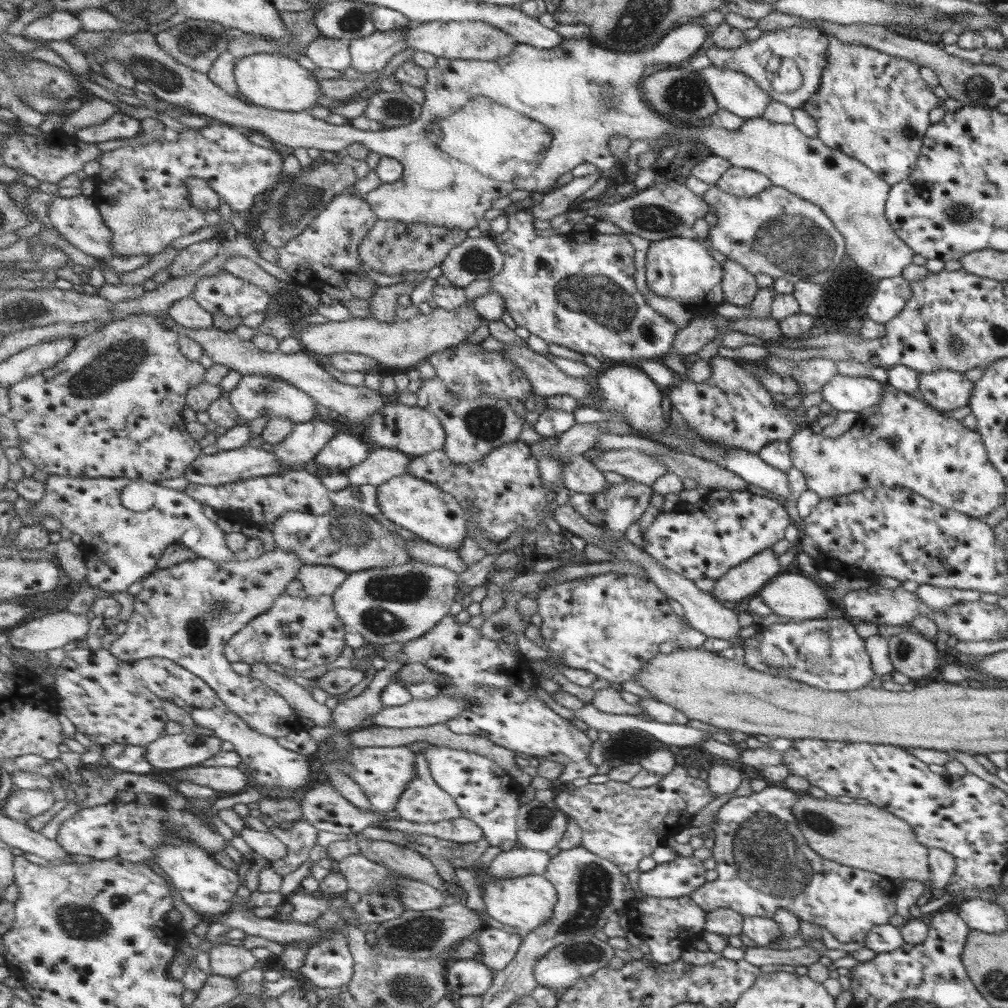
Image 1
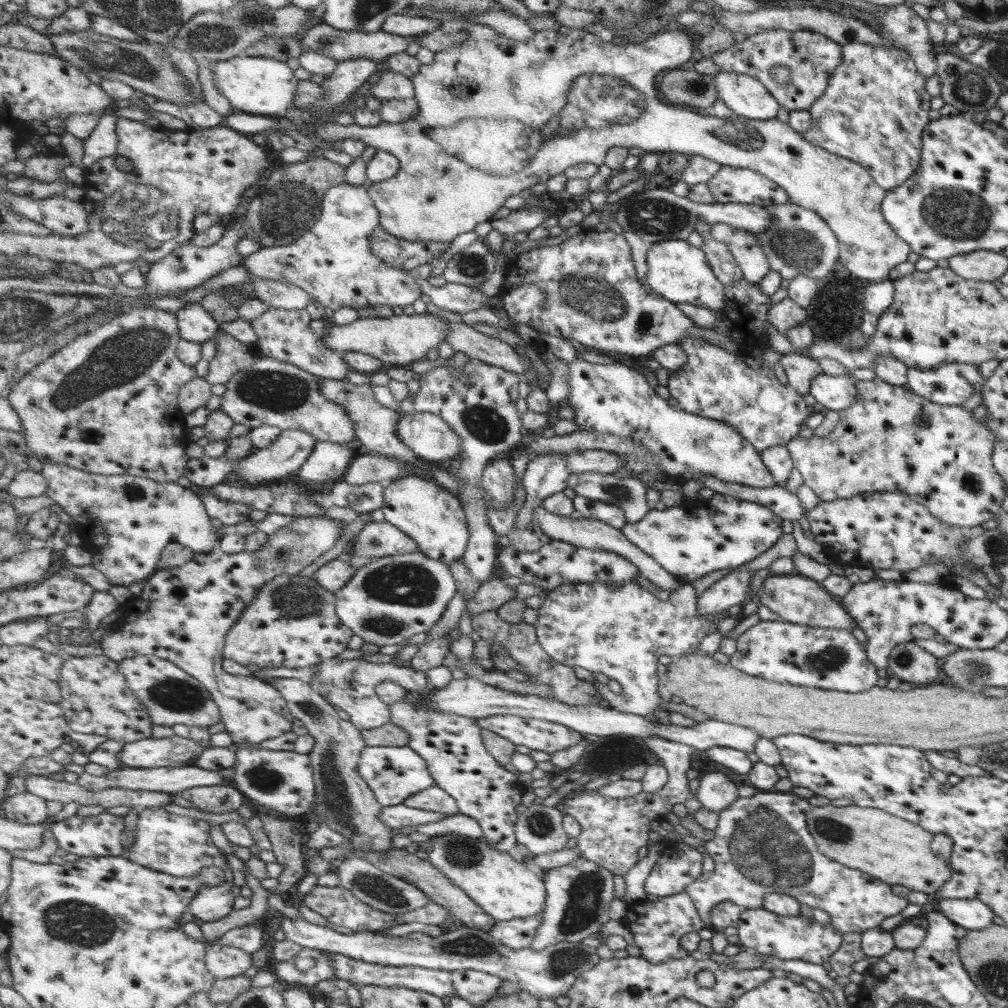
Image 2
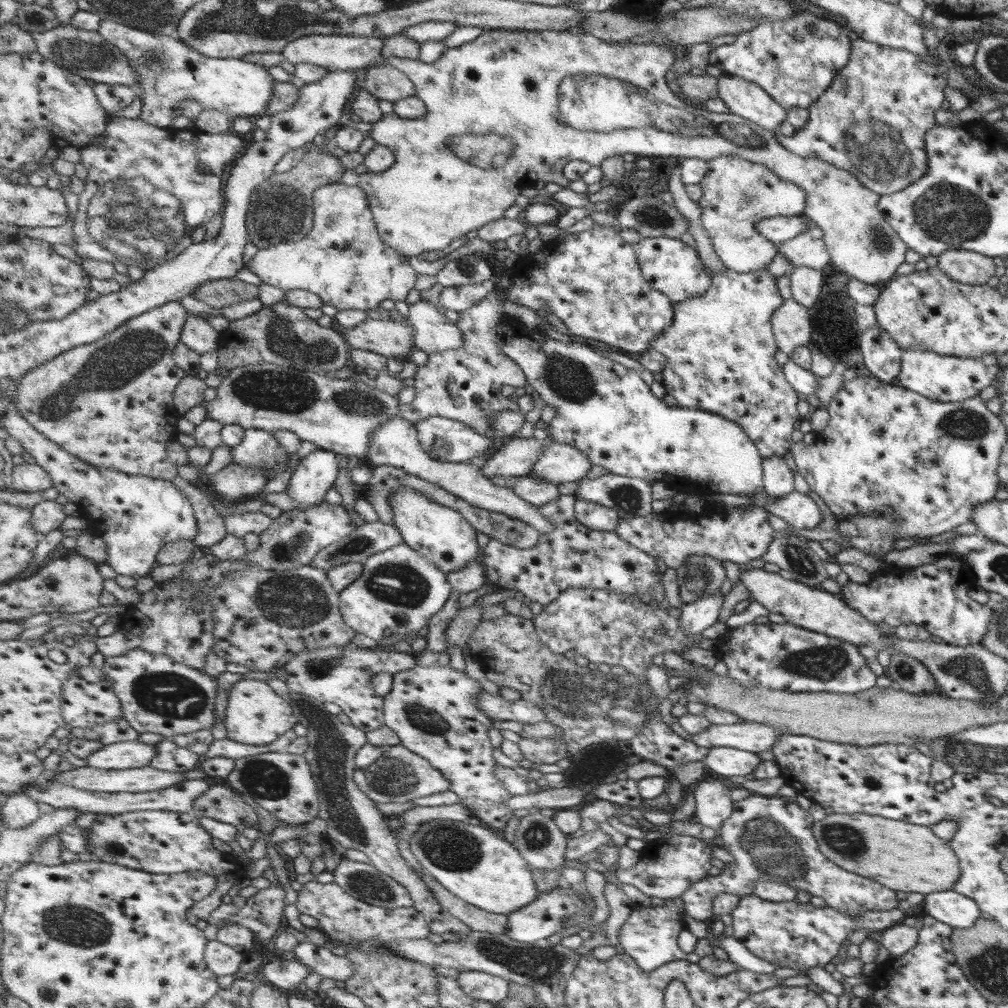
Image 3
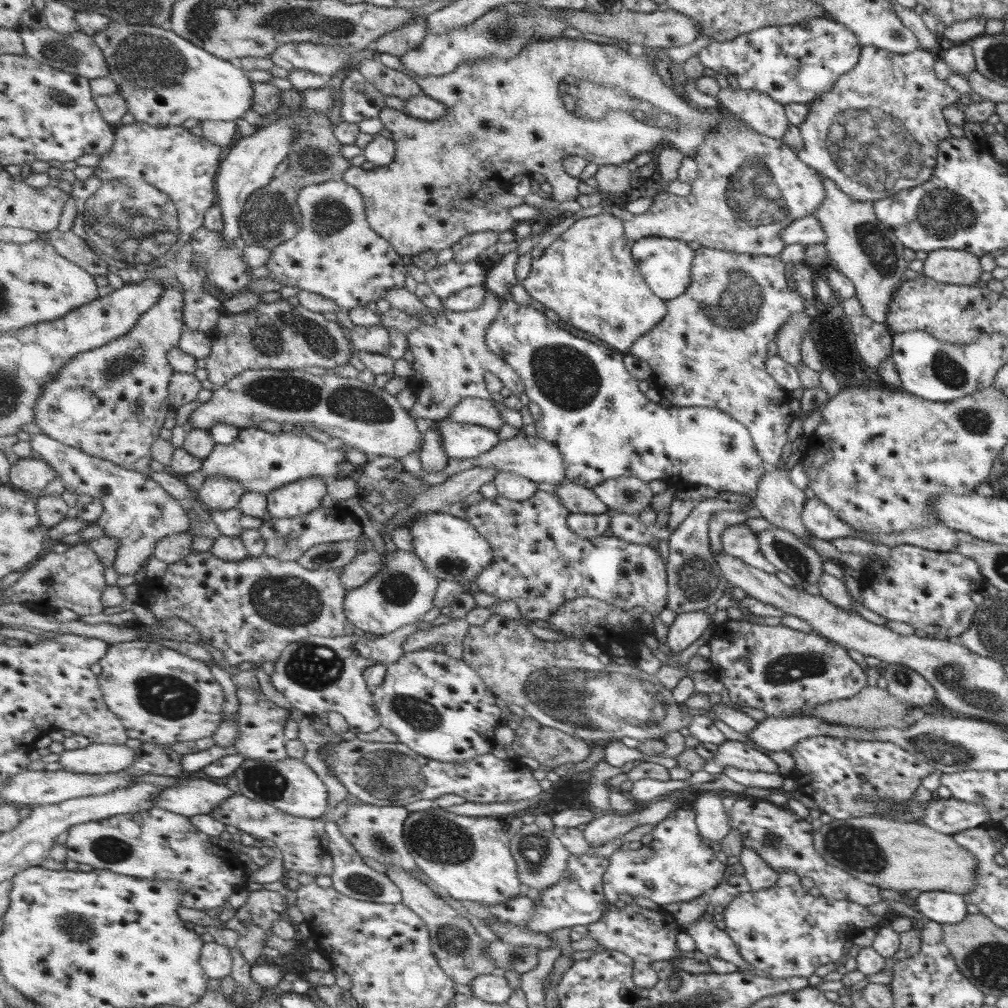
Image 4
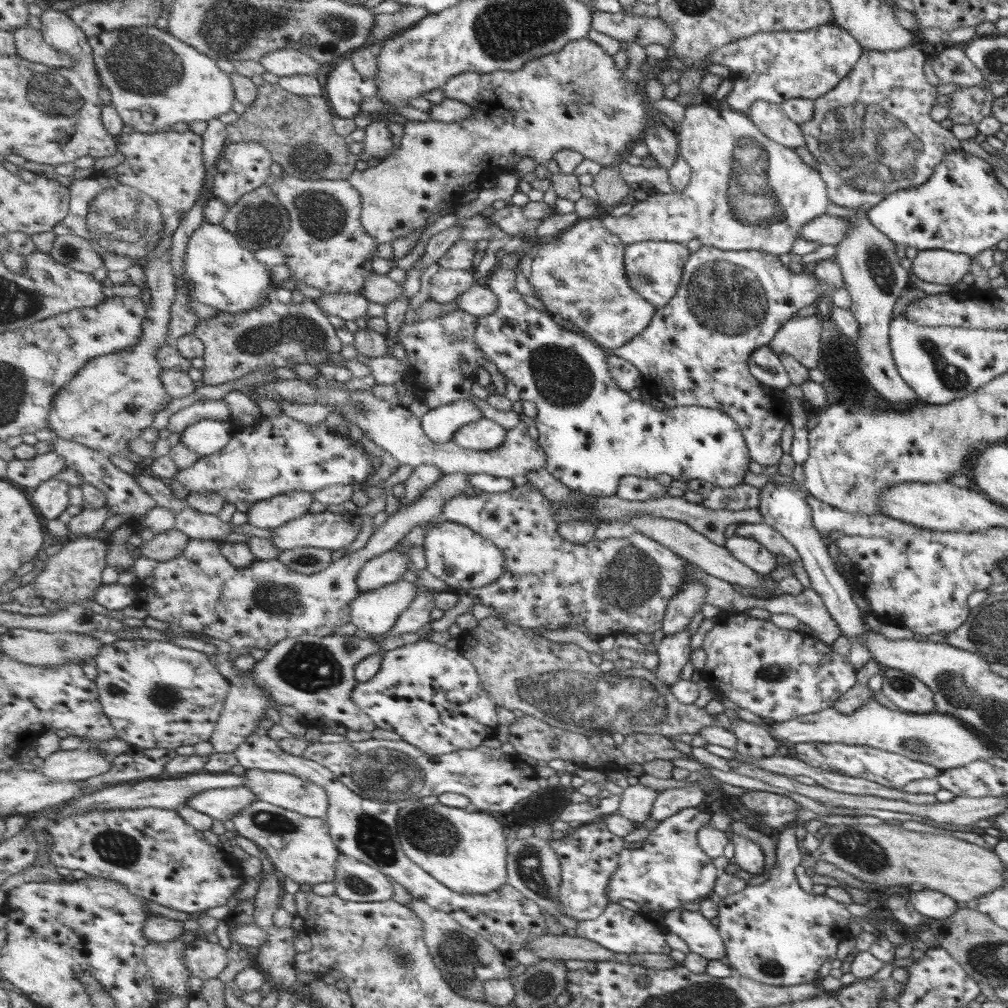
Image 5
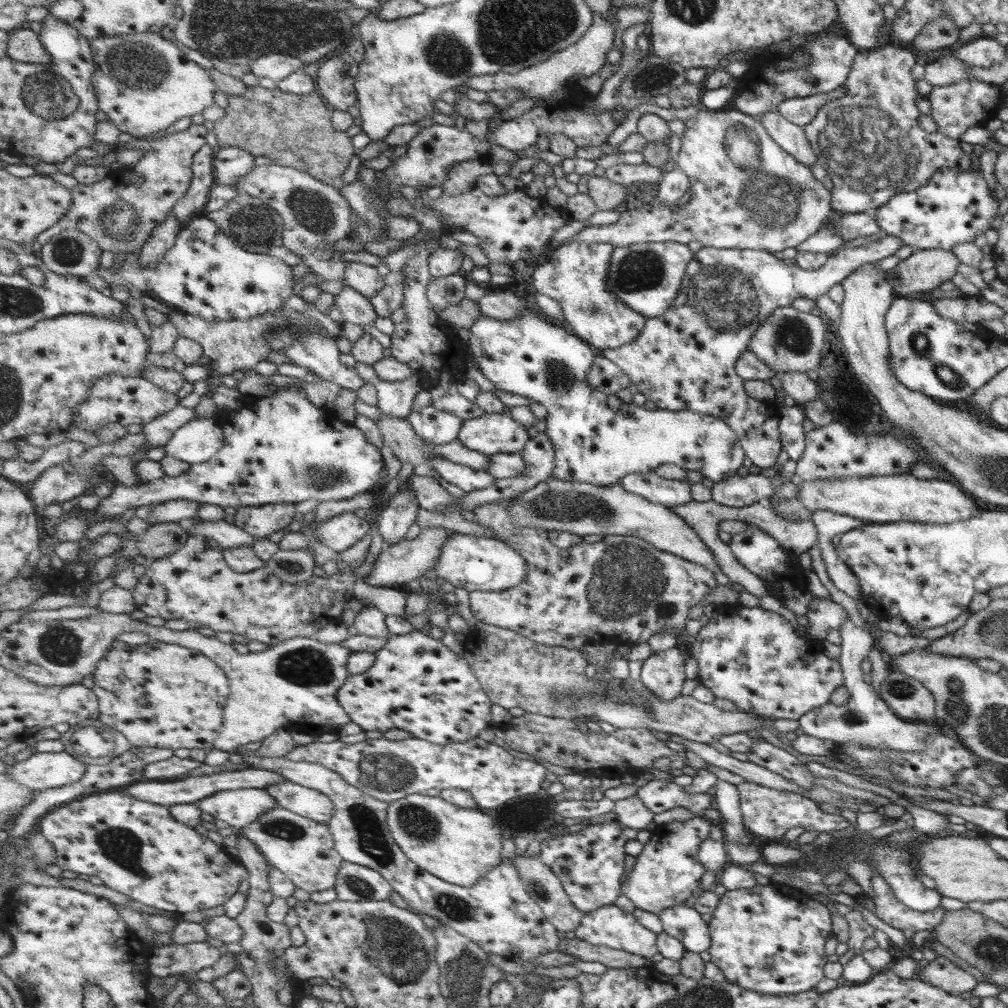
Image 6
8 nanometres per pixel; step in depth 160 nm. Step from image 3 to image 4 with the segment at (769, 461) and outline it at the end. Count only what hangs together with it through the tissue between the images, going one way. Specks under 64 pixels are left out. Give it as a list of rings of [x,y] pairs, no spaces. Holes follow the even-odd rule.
[[[767,467],[760,477],[759,487],[752,498],[753,507],[759,510],[767,522],[790,532],[811,547],[808,543],[811,534],[800,519],[801,507],[806,498],[789,481],[787,469]]]

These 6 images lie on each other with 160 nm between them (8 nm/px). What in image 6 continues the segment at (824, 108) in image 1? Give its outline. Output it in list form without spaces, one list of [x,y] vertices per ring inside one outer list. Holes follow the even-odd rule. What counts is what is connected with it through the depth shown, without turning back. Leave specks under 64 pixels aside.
[[[892,41],[886,44],[877,46],[873,49],[867,49],[862,52],[856,53],[853,62],[849,67],[849,72],[846,77],[846,82],[842,85],[845,92],[843,96],[838,99],[830,100],[826,102],[821,108],[817,109],[815,116],[811,119],[809,124],[802,126],[802,131],[804,132],[807,142],[810,144],[813,154],[816,156],[816,163],[825,170],[827,178],[831,179],[832,187],[830,190],[830,205],[833,211],[838,211],[841,213],[874,213],[876,208],[879,208],[885,201],[891,196],[899,194],[900,192],[909,192],[915,190],[917,187],[924,185],[929,177],[941,167],[953,167],[954,169],[959,169],[964,171],[969,168],[970,155],[965,155],[961,148],[959,147],[959,142],[957,139],[952,139],[951,137],[942,135],[939,131],[933,131],[932,133],[927,133],[925,130],[921,129],[917,125],[917,116],[919,116],[919,111],[915,107],[915,97],[917,92],[915,90],[915,80],[911,77],[911,69],[915,64],[915,55],[913,51],[898,47]]]

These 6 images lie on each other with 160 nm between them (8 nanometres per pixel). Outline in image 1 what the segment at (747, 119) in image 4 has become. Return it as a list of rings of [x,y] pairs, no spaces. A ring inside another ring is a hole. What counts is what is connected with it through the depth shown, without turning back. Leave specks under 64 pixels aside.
[[[709,65],[698,73],[709,83],[709,91],[718,108],[742,119],[761,116],[771,102],[768,94],[751,77],[733,69]]]

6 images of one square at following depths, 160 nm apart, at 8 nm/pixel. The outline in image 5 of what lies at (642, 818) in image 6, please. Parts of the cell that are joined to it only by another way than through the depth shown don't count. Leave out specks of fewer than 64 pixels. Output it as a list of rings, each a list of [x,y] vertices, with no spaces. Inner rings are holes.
[[[638,782],[629,785],[622,795],[620,815],[636,823],[644,823],[651,819],[651,813],[659,796],[659,791]]]

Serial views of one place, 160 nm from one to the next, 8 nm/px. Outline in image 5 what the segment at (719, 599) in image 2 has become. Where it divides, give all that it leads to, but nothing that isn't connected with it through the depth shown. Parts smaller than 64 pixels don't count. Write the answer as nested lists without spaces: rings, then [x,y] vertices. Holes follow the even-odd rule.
[[[687,627],[683,632],[665,636],[657,643],[659,663],[654,670],[655,676],[668,687],[679,682],[683,666],[687,666],[691,658],[691,630]]]

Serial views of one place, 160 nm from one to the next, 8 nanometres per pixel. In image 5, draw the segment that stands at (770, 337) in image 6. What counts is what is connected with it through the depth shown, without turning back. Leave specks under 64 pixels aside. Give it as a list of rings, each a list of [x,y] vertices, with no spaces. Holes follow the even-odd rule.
[[[819,315],[807,317],[791,316],[784,322],[773,335],[768,347],[775,353],[792,356],[806,369],[818,365],[819,348]]]

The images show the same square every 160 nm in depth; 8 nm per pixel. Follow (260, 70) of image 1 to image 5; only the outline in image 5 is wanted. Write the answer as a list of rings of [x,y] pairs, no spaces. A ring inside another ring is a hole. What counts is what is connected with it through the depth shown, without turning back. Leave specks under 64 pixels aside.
[[[155,26],[121,28],[88,39],[94,50],[94,61],[102,78],[102,84],[109,90],[111,106],[120,112],[124,124],[135,131],[167,132],[173,130],[177,122],[204,120],[208,123],[219,118],[221,114],[233,110],[236,93],[229,74],[219,68],[213,57],[179,40],[168,30],[159,30]]]

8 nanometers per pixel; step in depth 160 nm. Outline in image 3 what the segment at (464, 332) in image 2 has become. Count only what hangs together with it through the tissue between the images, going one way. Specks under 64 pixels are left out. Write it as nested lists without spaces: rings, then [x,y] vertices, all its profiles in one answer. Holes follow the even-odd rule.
[[[420,299],[409,304],[409,322],[414,329],[416,347],[427,352],[443,352],[445,350],[464,347],[463,331],[437,311],[433,302]]]

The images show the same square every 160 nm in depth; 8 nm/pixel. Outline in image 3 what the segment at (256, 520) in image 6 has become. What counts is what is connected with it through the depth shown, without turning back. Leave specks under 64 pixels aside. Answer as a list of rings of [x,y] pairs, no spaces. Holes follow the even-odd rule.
[[[318,448],[310,453],[295,470],[285,494],[305,509],[325,505],[325,494],[339,476],[337,453]]]

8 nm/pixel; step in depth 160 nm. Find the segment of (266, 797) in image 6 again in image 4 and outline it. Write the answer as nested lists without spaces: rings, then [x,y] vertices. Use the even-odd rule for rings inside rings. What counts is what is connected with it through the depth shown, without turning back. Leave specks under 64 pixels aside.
[[[191,779],[165,789],[160,799],[156,800],[156,807],[188,817],[211,815],[215,807],[220,807],[233,795],[229,786],[204,779]]]

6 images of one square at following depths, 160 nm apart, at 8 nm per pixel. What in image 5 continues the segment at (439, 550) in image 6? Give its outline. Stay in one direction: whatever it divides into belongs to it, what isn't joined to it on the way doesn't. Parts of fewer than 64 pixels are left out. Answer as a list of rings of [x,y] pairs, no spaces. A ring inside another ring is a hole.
[[[393,550],[369,560],[357,577],[357,582],[363,592],[377,590],[388,584],[396,583],[411,569],[413,567],[409,556]]]

